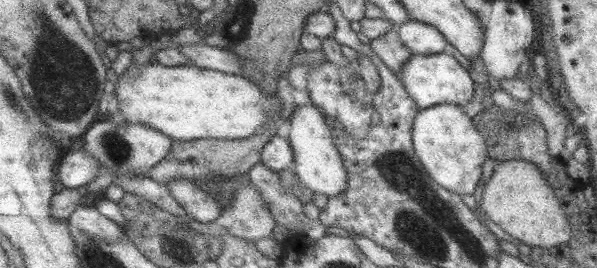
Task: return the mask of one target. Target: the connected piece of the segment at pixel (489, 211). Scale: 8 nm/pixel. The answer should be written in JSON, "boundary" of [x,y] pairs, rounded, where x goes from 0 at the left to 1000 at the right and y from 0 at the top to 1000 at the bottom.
{"boundary":[[[866,593],[836,601],[827,619],[827,634],[806,720],[804,776],[811,787],[814,810],[819,810],[829,840],[834,840],[849,877],[871,907],[879,907],[888,922],[913,922],[913,929],[926,918],[943,918],[948,929],[953,922],[953,914],[936,914],[936,907],[950,907],[956,892],[956,832],[943,799],[943,784],[936,776],[936,757],[926,731],[926,713],[915,668],[893,608]]]}

